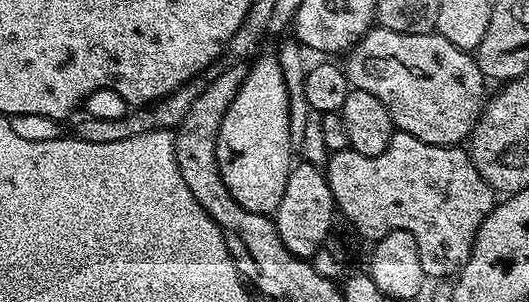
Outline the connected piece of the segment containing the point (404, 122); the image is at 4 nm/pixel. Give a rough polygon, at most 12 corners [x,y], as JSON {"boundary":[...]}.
{"boundary":[[371,27],[344,57],[395,130],[461,146],[486,89],[436,31]]}

